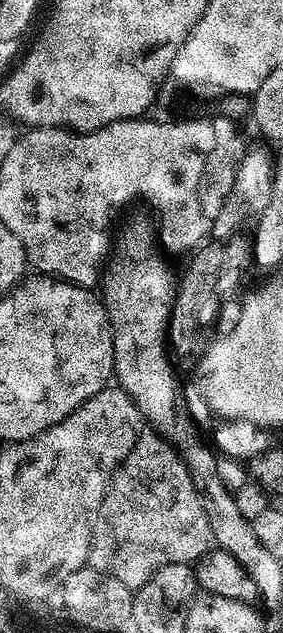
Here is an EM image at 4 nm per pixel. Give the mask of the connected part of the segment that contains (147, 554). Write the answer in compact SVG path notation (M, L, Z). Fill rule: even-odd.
M148 430L136 437L136 444L130 454L112 473L108 488L100 503L96 521L92 527L92 541L88 551L87 567L97 568L118 582L126 582L133 590L144 583L162 566L187 564L199 561L213 547L210 518L206 514L204 499L194 486L190 470L185 466L179 452L163 435Z

